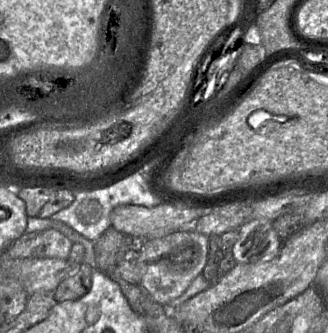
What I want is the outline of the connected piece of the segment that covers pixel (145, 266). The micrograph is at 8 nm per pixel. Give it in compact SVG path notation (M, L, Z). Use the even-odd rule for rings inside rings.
M181 228L159 238L150 238L137 244L140 261L141 288L155 302L167 305L182 295L204 269L209 250L208 236L192 228Z

